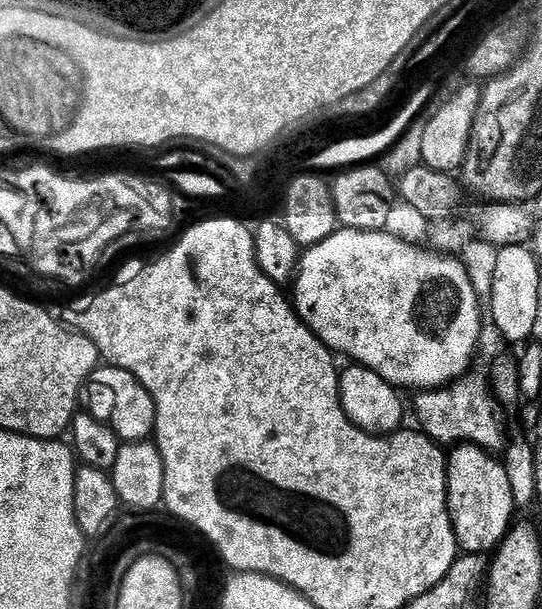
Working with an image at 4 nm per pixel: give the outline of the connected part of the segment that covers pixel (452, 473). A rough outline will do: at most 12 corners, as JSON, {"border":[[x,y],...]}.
{"border":[[494,453],[447,454],[447,507],[463,554],[494,551],[516,491]]}

